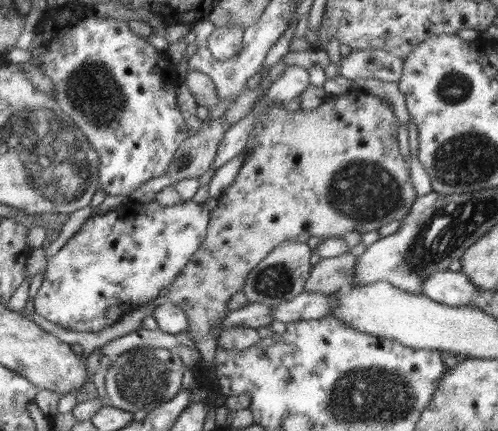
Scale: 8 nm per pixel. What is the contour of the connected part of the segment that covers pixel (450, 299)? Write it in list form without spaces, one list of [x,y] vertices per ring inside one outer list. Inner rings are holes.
[[[448,268],[430,274],[422,285],[422,292],[434,302],[454,307],[468,305],[477,288],[462,271]]]

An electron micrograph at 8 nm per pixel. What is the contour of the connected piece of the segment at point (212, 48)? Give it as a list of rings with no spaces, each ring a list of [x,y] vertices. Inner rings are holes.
[[[238,25],[215,28],[208,40],[208,49],[217,61],[230,60],[240,51],[246,29]]]

